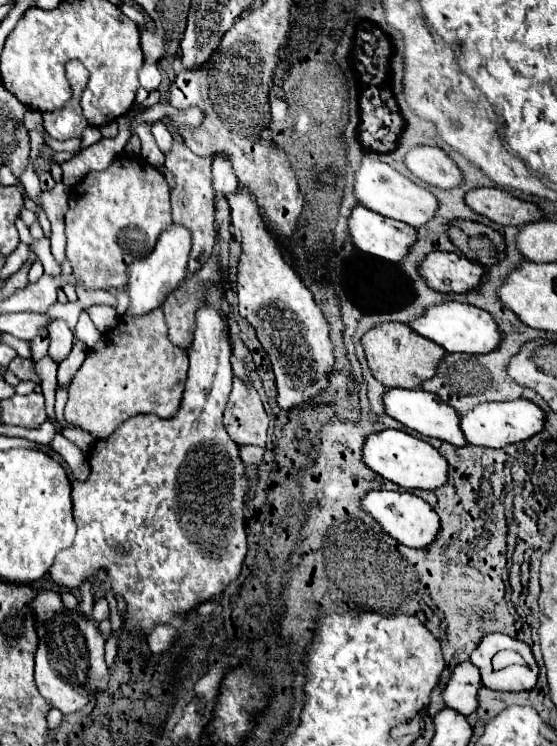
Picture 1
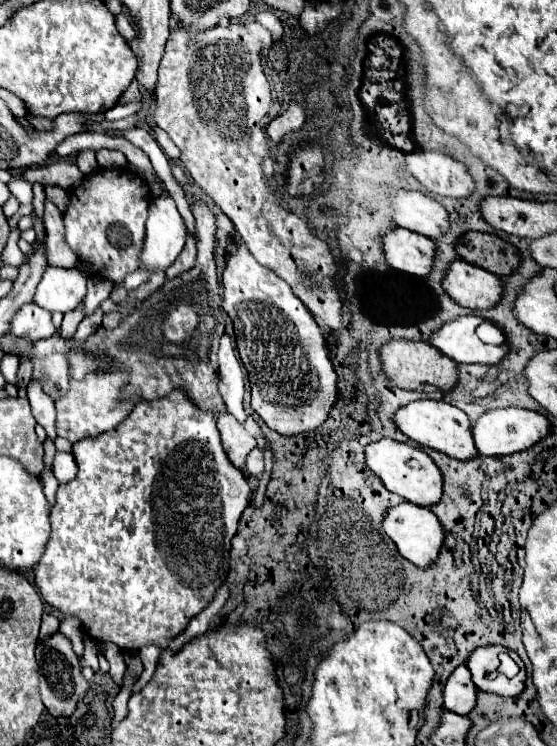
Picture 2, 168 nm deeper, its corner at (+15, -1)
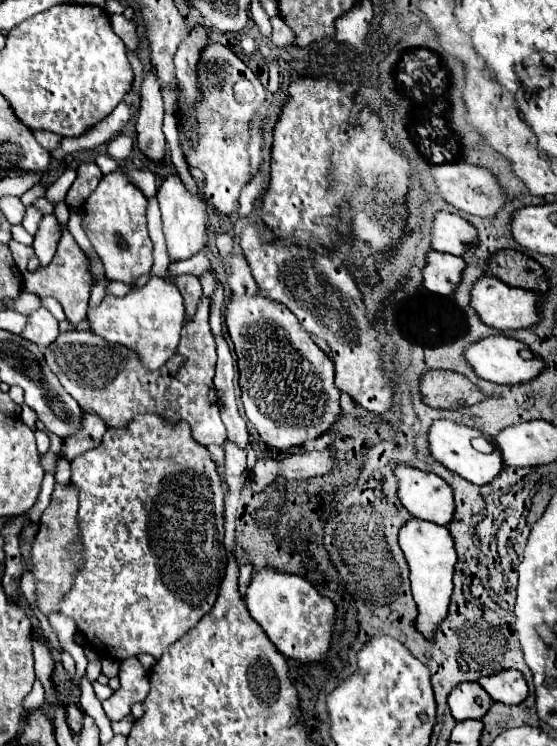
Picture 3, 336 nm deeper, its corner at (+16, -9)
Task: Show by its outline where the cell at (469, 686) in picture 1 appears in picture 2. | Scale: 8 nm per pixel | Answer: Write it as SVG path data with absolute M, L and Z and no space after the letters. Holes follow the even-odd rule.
M463 664L457 666L453 670L453 674L447 678L447 684L443 690L445 708L455 714L465 716L475 706L475 694L477 694L477 686L473 686L467 666L463 666Z

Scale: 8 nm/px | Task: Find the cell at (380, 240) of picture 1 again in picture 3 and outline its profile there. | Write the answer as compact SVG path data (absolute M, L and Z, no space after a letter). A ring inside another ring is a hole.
M432 250L424 268L424 286L440 296L450 296L458 290L466 262L460 256Z

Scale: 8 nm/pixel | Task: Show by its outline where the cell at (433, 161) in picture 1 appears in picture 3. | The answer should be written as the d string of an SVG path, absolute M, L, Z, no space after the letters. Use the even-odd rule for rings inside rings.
M454 162L454 164L432 166L432 178L436 180L436 186L442 198L462 212L468 212L480 218L494 218L504 208L502 204L502 196L506 196L504 188L500 186L500 182L490 170L484 170L468 162Z

